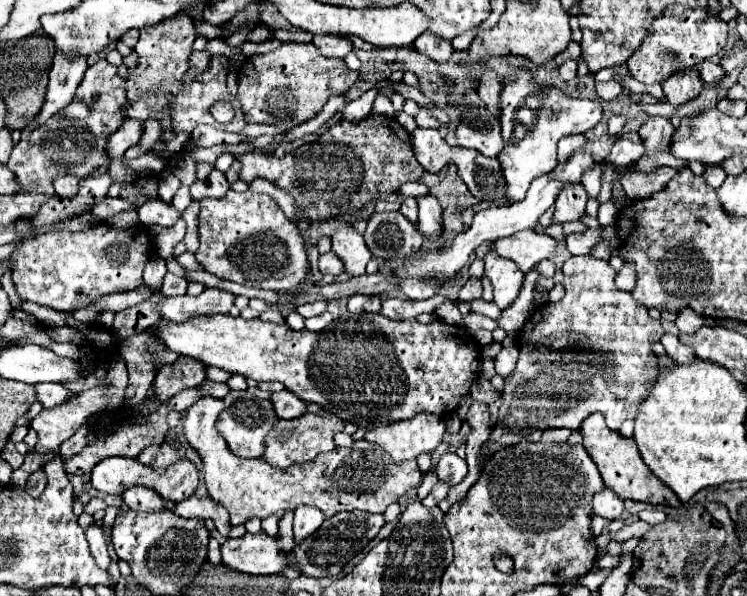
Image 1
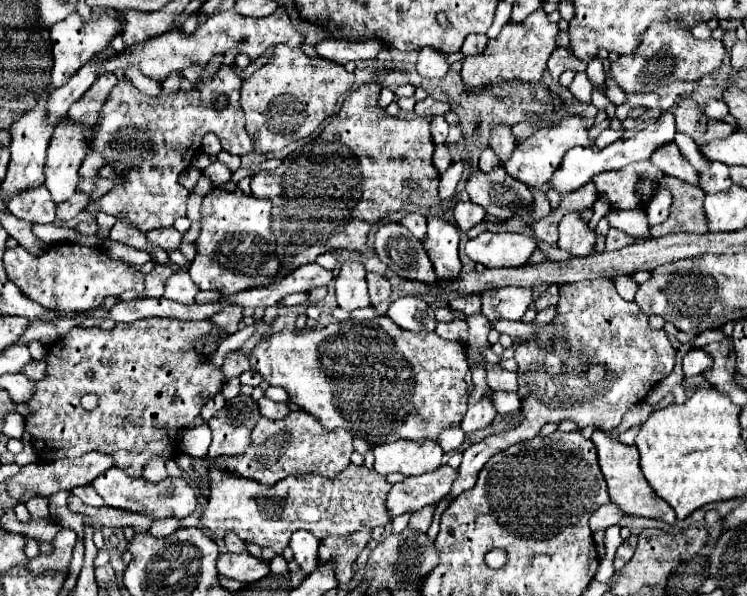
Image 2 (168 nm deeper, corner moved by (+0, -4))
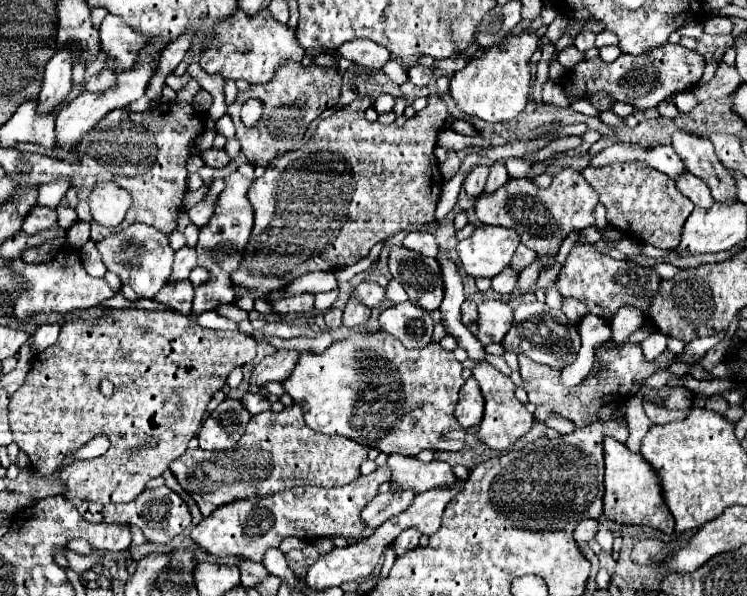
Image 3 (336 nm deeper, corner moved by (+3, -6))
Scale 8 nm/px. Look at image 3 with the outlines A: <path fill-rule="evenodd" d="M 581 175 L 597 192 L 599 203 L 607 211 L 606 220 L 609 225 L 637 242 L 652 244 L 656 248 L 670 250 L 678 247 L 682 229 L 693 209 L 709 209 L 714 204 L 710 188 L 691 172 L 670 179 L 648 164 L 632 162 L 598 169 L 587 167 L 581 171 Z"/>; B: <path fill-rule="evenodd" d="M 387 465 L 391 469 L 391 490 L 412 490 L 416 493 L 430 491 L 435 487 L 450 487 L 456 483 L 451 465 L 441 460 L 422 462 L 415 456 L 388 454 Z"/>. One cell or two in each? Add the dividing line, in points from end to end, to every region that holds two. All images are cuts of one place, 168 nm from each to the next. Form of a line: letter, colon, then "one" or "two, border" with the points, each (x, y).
A: two, border (674, 179), (675, 186), (696, 206)
B: one

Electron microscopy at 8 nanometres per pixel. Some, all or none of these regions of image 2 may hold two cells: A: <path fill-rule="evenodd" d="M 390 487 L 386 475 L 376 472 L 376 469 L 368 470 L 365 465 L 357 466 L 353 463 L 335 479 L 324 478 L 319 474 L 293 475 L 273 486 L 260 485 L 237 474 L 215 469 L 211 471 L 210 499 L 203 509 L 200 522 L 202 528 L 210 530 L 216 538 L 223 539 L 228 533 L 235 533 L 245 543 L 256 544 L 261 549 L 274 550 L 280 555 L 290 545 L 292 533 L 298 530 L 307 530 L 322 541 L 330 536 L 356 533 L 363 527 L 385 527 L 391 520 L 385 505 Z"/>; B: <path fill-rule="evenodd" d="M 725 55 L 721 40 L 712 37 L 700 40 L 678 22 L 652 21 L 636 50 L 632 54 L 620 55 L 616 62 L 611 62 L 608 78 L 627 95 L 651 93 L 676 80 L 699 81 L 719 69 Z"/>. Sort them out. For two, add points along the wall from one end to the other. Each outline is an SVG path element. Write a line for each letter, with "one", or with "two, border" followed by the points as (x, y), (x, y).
A: one
B: one

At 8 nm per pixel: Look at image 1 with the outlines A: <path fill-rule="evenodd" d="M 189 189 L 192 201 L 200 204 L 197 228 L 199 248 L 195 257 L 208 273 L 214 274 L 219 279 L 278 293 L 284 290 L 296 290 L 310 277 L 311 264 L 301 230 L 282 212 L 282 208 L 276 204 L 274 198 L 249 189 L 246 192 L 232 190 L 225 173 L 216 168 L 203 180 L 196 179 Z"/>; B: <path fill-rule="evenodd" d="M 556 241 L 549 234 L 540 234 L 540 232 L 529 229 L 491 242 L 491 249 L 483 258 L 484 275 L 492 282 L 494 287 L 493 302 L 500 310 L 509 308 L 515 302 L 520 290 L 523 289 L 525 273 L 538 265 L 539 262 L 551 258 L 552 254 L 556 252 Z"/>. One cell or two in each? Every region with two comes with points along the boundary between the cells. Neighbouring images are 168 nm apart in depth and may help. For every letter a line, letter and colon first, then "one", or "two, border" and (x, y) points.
A: two, border (231, 189), (221, 197), (202, 197), (198, 201)
B: two, border (491, 249), (499, 256), (511, 259), (524, 273)

